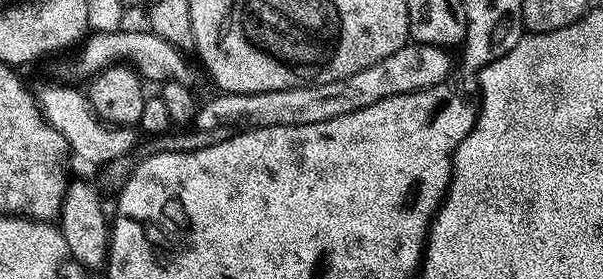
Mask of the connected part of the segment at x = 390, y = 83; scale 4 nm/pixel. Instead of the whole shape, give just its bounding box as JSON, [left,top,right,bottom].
[193,42,451,130]

